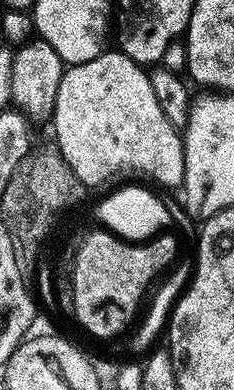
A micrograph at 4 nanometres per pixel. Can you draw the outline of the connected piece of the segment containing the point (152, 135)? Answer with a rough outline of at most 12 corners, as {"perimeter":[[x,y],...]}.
{"perimeter":[[124,52],[70,65],[57,151],[87,190],[175,189],[183,137]]}

